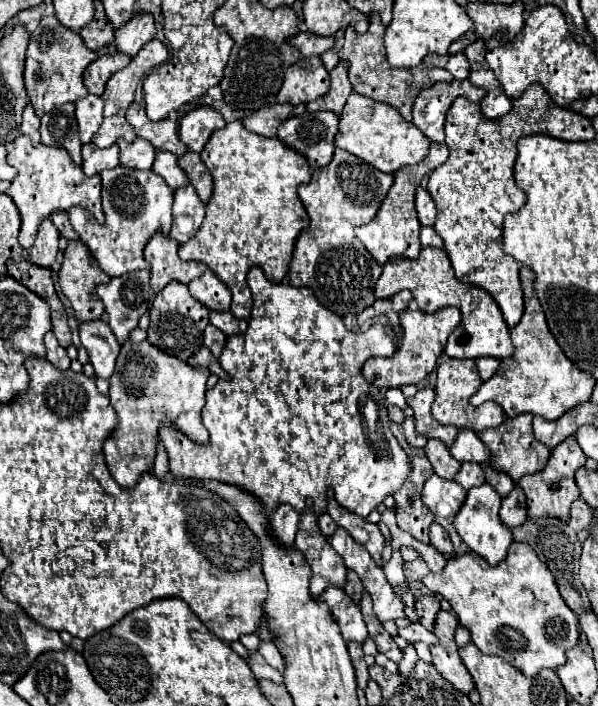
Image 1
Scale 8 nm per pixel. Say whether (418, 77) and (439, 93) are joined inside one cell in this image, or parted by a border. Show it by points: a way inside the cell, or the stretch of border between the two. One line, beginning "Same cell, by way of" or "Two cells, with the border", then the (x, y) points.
Two cells, with the border (413, 122), (412, 110), (418, 94), (426, 90), (426, 88), (431, 88), (438, 82), (451, 82), (455, 79)

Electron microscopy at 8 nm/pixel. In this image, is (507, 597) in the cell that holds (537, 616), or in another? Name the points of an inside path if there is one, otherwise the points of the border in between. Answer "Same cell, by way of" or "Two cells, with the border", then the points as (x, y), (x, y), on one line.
Same cell, by way of (521, 608)

